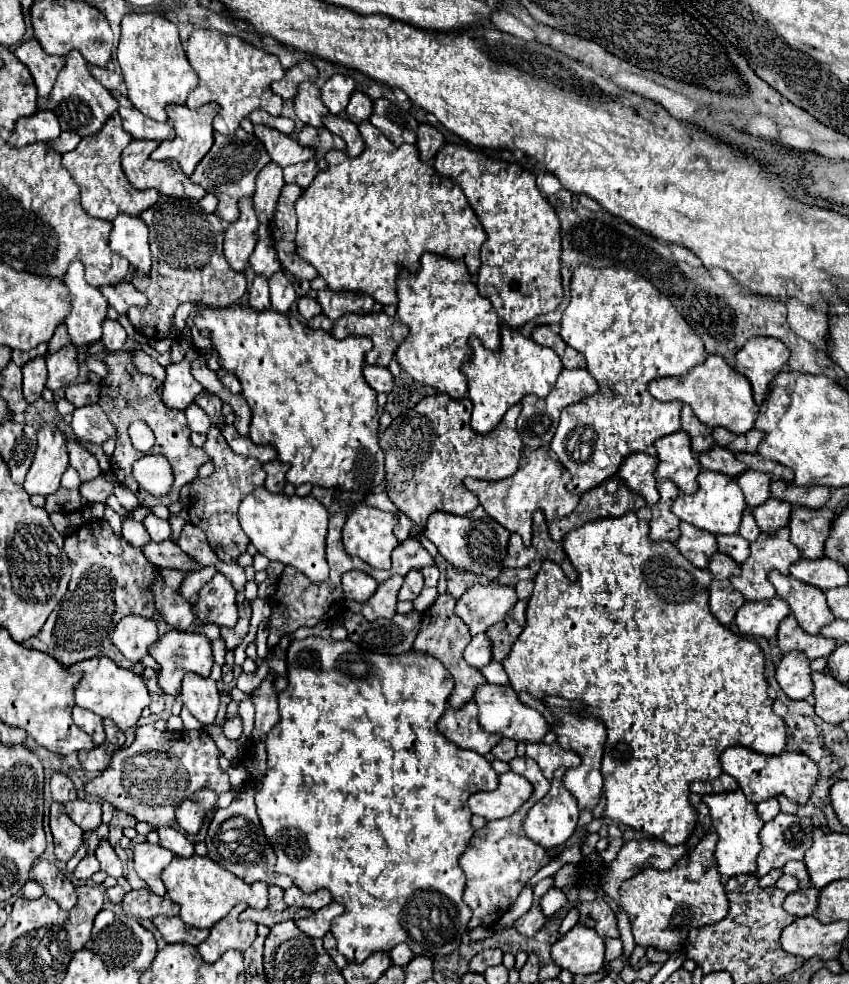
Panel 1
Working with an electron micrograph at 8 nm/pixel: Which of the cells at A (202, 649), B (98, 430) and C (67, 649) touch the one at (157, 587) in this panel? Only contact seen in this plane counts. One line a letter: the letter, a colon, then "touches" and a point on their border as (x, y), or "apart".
A: touches (180, 630)
B: apart
C: touches (150, 590)

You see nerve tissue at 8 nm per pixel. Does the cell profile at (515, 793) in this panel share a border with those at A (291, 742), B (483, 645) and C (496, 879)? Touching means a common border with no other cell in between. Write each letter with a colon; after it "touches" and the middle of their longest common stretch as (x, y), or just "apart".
A: touches (481, 791)
B: apart
C: touches (523, 803)

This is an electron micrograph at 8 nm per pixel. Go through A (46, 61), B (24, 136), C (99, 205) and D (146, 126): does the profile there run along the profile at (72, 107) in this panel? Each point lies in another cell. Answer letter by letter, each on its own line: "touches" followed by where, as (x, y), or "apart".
A: touches (55, 80)
B: touches (54, 115)
C: touches (100, 128)
D: touches (118, 102)

